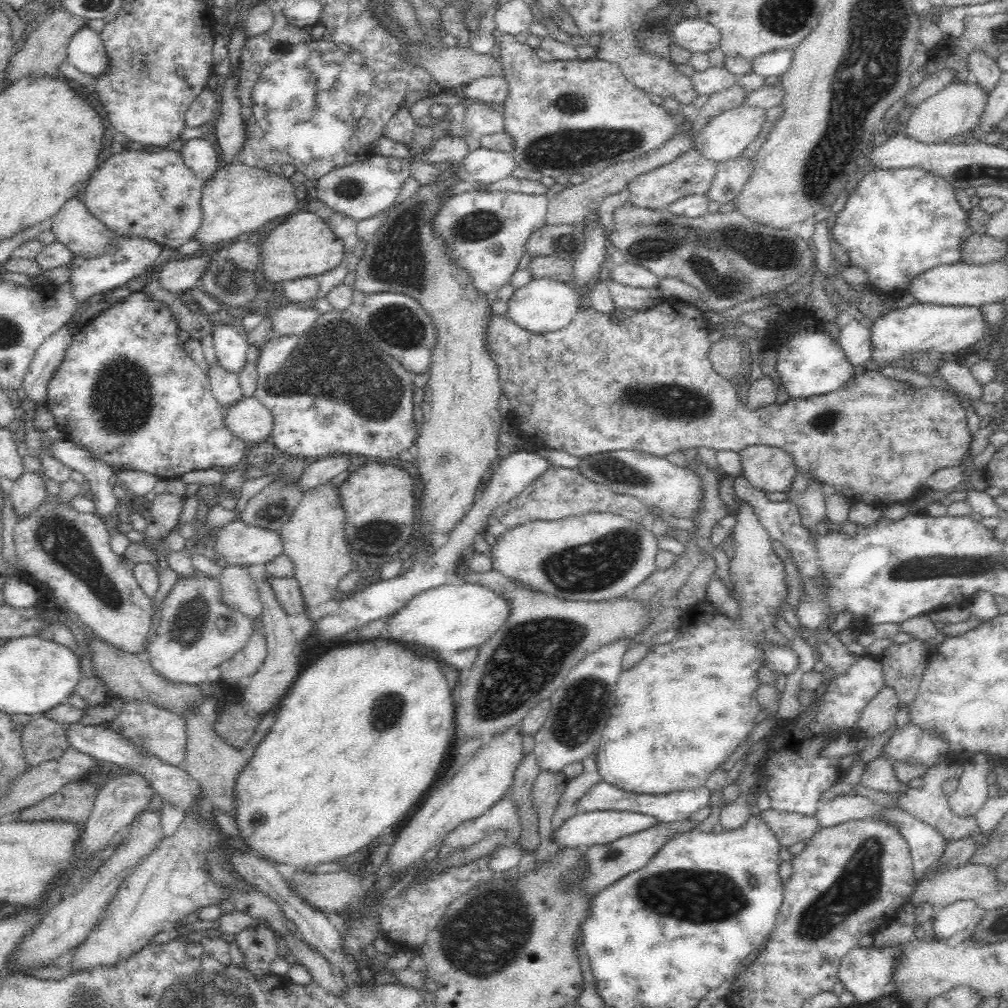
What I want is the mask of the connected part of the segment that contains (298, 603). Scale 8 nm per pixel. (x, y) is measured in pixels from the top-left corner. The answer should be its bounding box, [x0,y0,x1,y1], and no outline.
[267,576,307,615]

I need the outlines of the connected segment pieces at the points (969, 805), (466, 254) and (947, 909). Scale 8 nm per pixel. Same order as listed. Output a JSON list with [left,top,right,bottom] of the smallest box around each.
[[949,764,988,816],[431,190,549,294],[934,901,977,940]]

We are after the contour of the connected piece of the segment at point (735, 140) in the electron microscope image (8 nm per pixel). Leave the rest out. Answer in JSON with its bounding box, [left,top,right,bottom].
[694,103,766,163]

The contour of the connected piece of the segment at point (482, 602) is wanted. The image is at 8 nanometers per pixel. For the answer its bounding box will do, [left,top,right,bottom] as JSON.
[385,582,510,654]

